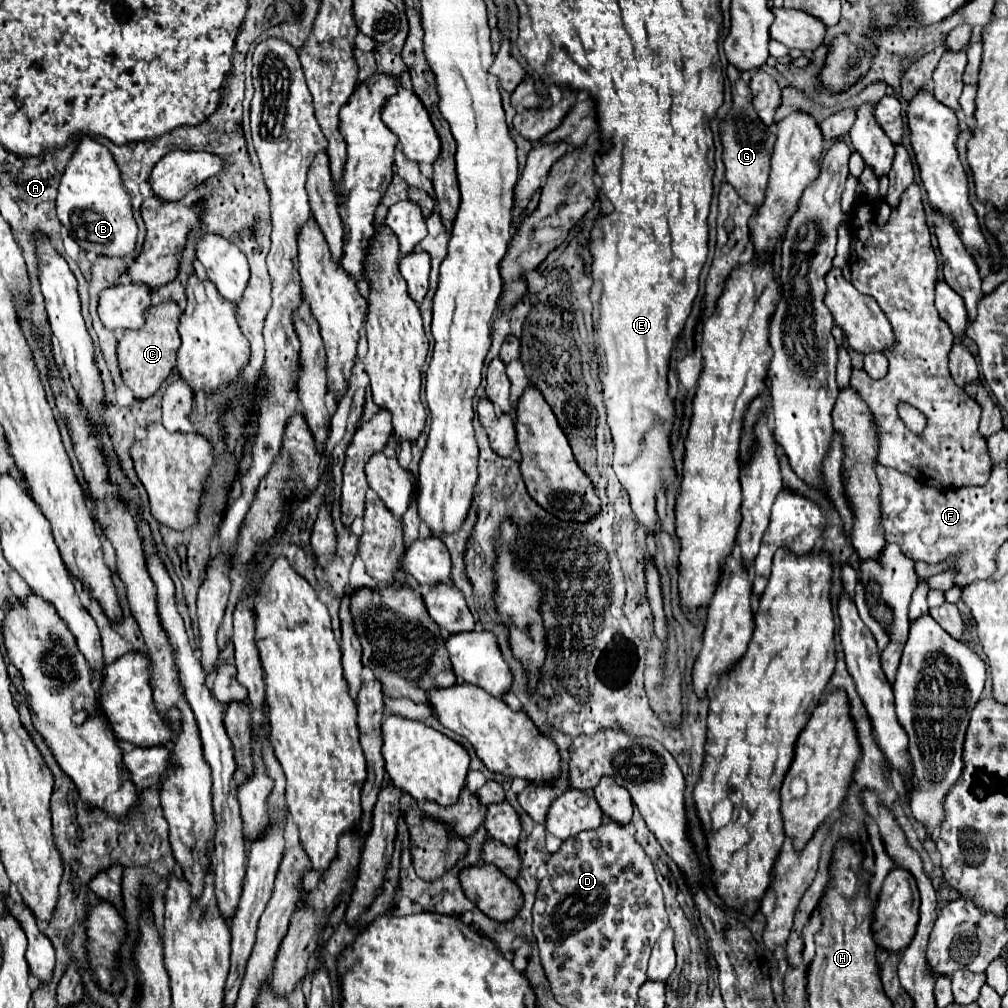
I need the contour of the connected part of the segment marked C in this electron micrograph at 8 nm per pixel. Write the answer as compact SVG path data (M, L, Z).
M168 300L160 302L158 306L152 306L146 314L144 328L138 330L126 330L122 340L118 342L118 362L122 370L122 380L128 388L132 388L136 398L148 398L154 396L164 380L172 374L174 362L176 362L176 350L180 348L180 334L178 334L178 322L184 310Z

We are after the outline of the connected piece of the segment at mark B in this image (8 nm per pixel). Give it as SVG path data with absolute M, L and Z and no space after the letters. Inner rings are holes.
M90 136L82 138L60 178L56 210L62 226L82 250L120 258L134 252L138 226L132 216L130 196L122 186L120 170L110 150Z

